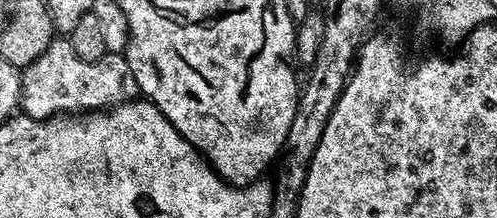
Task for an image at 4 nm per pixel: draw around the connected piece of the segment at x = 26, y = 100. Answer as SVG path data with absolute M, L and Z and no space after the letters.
M66 37L53 38L51 45L19 74L19 110L31 119L107 109L140 95L140 86L134 81L134 73L130 73L123 54L105 53L98 61L82 61Z

